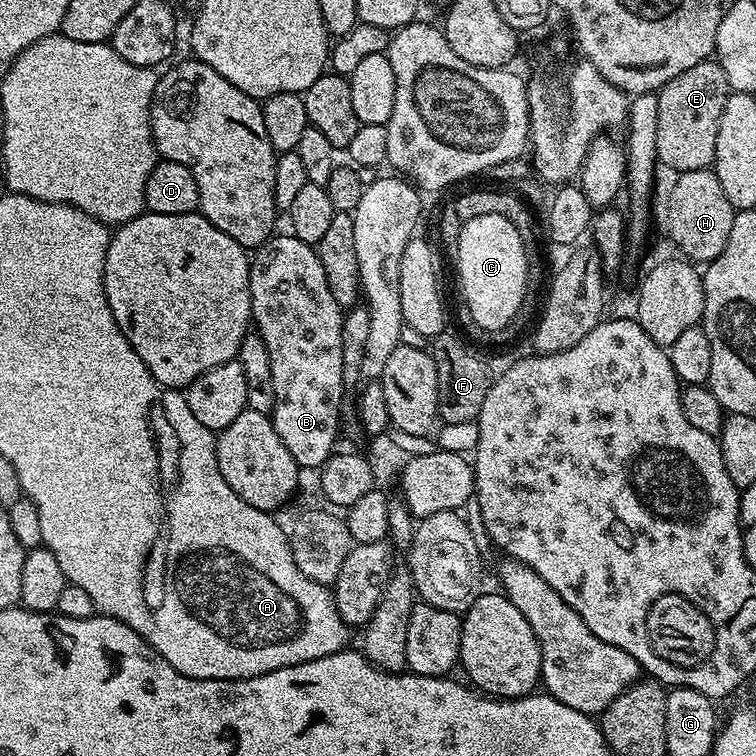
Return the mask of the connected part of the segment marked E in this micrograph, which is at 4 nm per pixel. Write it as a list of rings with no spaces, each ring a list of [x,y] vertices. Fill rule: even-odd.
[[[709,58],[698,62],[698,66],[690,66],[690,70],[682,70],[669,84],[665,84],[658,93],[658,126],[657,126],[657,161],[668,168],[673,168],[673,173],[679,174],[690,170],[702,170],[712,168],[716,158],[716,147],[718,146],[718,122],[722,118],[722,109],[726,107],[726,98],[730,94],[726,74],[722,74],[722,66],[717,64],[715,59]]]

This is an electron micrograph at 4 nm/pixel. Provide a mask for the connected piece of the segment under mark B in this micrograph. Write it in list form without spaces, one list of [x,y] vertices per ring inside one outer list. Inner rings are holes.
[[[291,234],[280,235],[255,249],[248,265],[251,323],[270,354],[276,399],[270,413],[274,430],[300,469],[318,470],[337,447],[336,435],[342,429],[344,312],[330,295],[326,270],[322,270],[315,247]]]

